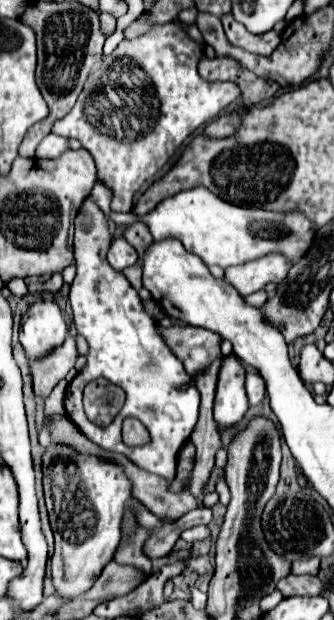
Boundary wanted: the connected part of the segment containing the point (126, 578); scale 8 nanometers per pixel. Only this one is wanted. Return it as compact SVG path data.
M111 560L103 568L101 576L95 580L93 588L85 592L85 598L89 598L89 600L97 600L97 598L111 600L111 598L129 594L143 580L145 580L145 574L139 568L127 566L127 564L119 564L119 562Z

